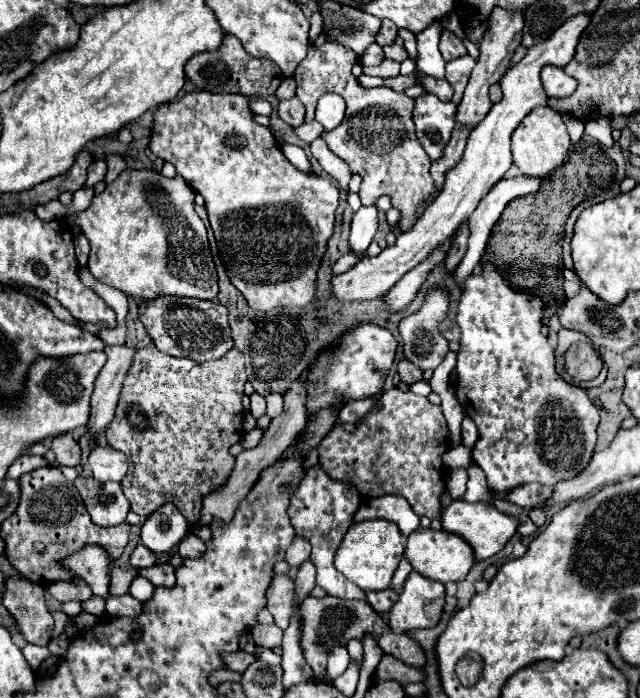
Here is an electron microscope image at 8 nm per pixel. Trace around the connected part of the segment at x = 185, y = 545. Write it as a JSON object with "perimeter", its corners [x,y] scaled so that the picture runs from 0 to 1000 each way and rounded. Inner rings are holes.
{"perimeter":[[[292,765],[292,768],[283,774],[283,779],[280,779],[280,797],[283,797],[286,802],[292,802],[292,799],[305,802],[305,799],[314,799],[317,794],[320,794],[320,777],[317,777],[314,771]]]}

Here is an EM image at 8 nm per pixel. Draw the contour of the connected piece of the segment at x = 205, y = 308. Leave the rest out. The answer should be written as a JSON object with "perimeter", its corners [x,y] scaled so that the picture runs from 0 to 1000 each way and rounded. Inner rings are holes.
{"perimeter":[[[277,424],[223,430],[217,436],[217,458],[223,461],[245,501],[273,513],[295,513],[308,521],[317,521],[323,516],[348,513],[364,499],[358,447],[339,430],[305,430]]]}

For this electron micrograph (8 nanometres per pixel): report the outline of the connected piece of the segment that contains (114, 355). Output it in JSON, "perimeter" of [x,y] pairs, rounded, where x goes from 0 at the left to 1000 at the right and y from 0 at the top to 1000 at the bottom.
{"perimeter":[[[164,496],[167,521],[155,533],[155,544],[148,544],[148,559],[142,567],[142,596],[139,596],[139,622],[142,622],[142,645],[152,642],[152,622],[164,619],[180,596],[180,582],[189,564],[189,550],[195,544],[198,527],[205,524],[211,501],[202,496]]]}

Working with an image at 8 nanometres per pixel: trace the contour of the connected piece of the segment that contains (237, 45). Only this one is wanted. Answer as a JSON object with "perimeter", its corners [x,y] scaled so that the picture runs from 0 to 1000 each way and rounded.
{"perimeter":[[[361,49],[348,52],[348,60],[339,72],[311,74],[311,77],[298,80],[295,89],[289,92],[289,109],[314,129],[348,132],[348,135],[361,132],[361,135],[380,135],[389,140],[427,138],[445,112],[442,103],[436,100],[436,95],[430,95],[423,86],[389,80],[380,69],[380,63],[373,60],[373,54],[367,54]]]}

